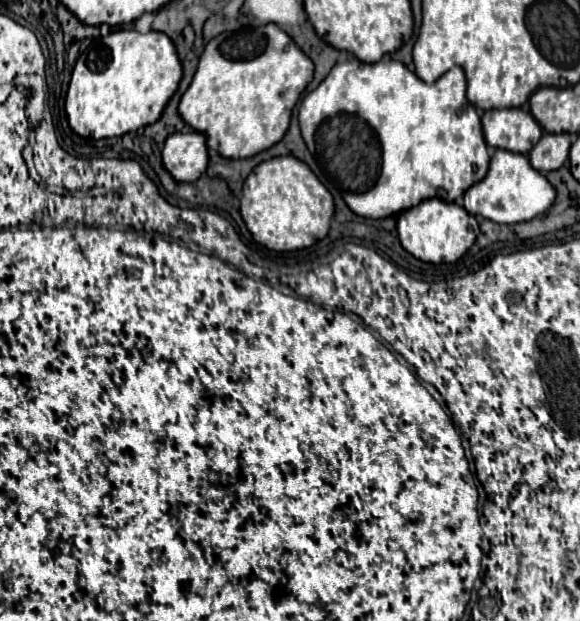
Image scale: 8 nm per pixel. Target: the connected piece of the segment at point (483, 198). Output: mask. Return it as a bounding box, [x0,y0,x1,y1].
[464,149,556,223]

